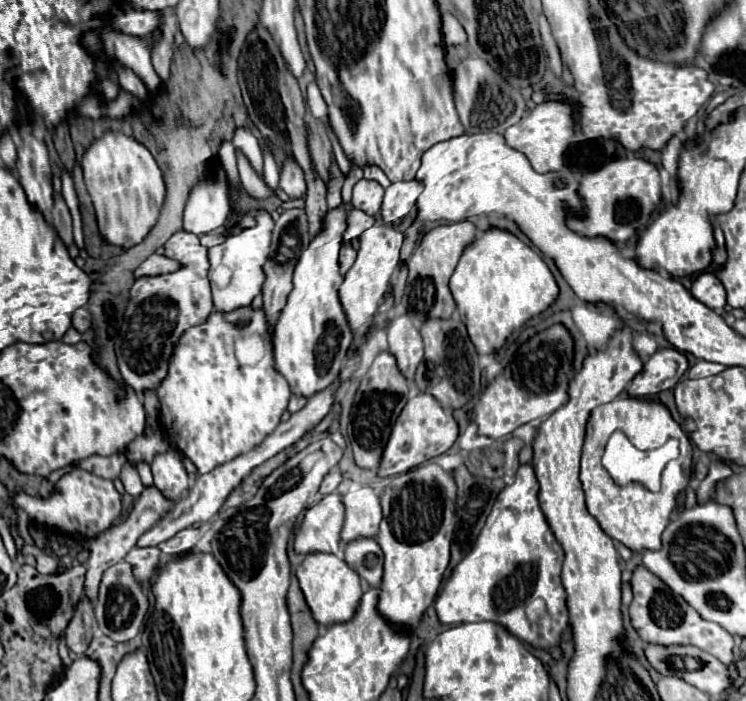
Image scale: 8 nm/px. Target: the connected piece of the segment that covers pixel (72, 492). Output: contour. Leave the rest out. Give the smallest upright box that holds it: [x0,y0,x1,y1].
[16,468,120,538]

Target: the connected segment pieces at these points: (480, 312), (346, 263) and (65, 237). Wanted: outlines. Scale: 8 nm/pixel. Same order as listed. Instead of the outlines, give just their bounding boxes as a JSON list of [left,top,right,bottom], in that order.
[[450,228,558,354],[340,244,356,276],[50,194,72,246]]

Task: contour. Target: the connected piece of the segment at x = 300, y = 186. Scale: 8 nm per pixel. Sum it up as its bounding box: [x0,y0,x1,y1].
[280,158,306,198]

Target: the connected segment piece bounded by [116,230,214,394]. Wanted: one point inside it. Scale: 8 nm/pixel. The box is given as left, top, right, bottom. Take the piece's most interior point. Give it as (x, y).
(160, 308)

